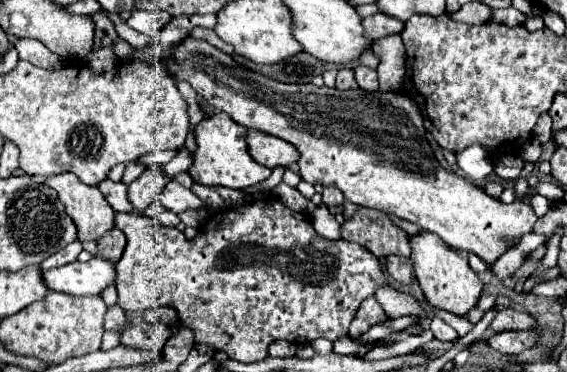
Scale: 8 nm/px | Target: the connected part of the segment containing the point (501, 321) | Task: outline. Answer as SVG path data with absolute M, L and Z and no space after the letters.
M503 309L495 315L487 331L477 341L487 341L487 335L495 335L495 331L523 331L523 329L533 329L533 325L535 325L535 319L529 313Z

